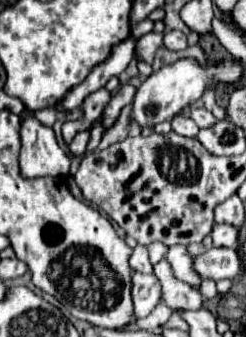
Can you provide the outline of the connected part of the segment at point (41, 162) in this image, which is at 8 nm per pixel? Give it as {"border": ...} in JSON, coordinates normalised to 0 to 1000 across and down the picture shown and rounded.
{"border":[[[89,341],[81,418],[81,507],[98,525],[276,519],[285,472],[228,424],[211,377],[171,371],[138,341]]]}

